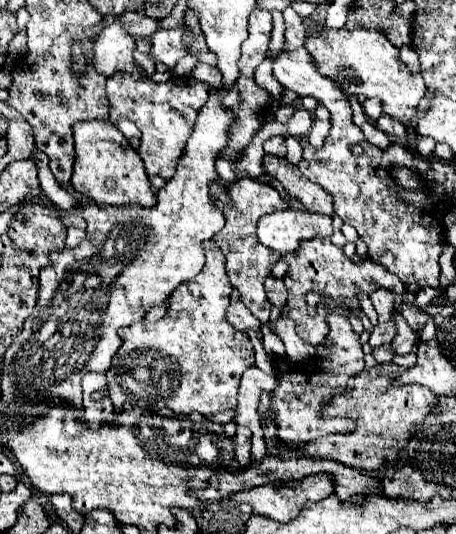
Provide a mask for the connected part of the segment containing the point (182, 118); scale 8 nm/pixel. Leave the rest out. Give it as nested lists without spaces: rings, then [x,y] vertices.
[[[118,72],[112,74],[106,84],[112,106],[110,122],[116,122],[118,118],[132,120],[142,132],[138,154],[146,166],[148,176],[162,176],[164,180],[170,180],[178,166],[178,158],[182,156],[182,146],[186,146],[186,138],[198,118],[198,110],[214,91],[208,84],[188,77],[158,84],[144,80],[142,74]]]

